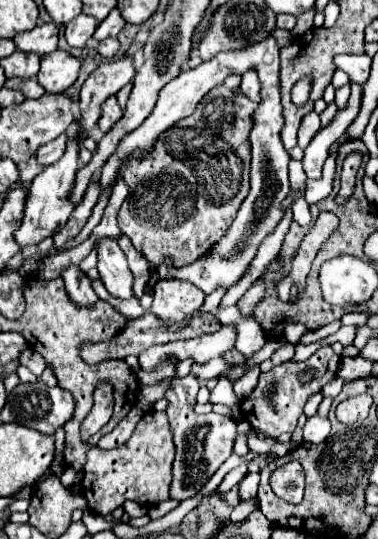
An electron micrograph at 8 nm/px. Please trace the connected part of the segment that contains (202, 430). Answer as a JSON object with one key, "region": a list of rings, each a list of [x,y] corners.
{"region":[[[167,359],[167,363],[163,363],[155,373],[139,371],[137,377],[139,377],[141,385],[155,385],[161,379],[167,379],[167,377],[173,379],[169,391],[165,393],[165,399],[169,401],[166,413],[169,423],[173,427],[173,441],[175,441],[175,447],[177,447],[177,455],[175,455],[175,461],[173,461],[171,497],[177,499],[177,501],[185,501],[185,499],[197,495],[201,491],[201,487],[213,477],[213,473],[215,473],[215,471],[211,471],[213,465],[221,467],[221,463],[225,463],[227,457],[233,453],[237,423],[235,423],[233,417],[227,417],[227,415],[217,415],[217,413],[197,415],[193,411],[193,405],[195,405],[195,397],[197,397],[197,391],[199,391],[199,379],[192,374],[179,379],[176,374],[177,363],[178,361],[175,361],[175,359]]]}

